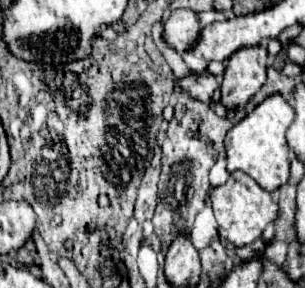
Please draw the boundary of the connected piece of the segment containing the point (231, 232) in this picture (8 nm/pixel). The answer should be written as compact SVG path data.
M232 172L226 184L212 188L210 200L212 200L212 210L214 210L214 216L216 216L216 222L218 222L220 238L234 244L234 246L252 244L256 238L262 236L264 228L268 224L272 224L278 216L278 206L270 198L270 194L266 190L262 190L256 184L256 180L252 180L244 172Z

